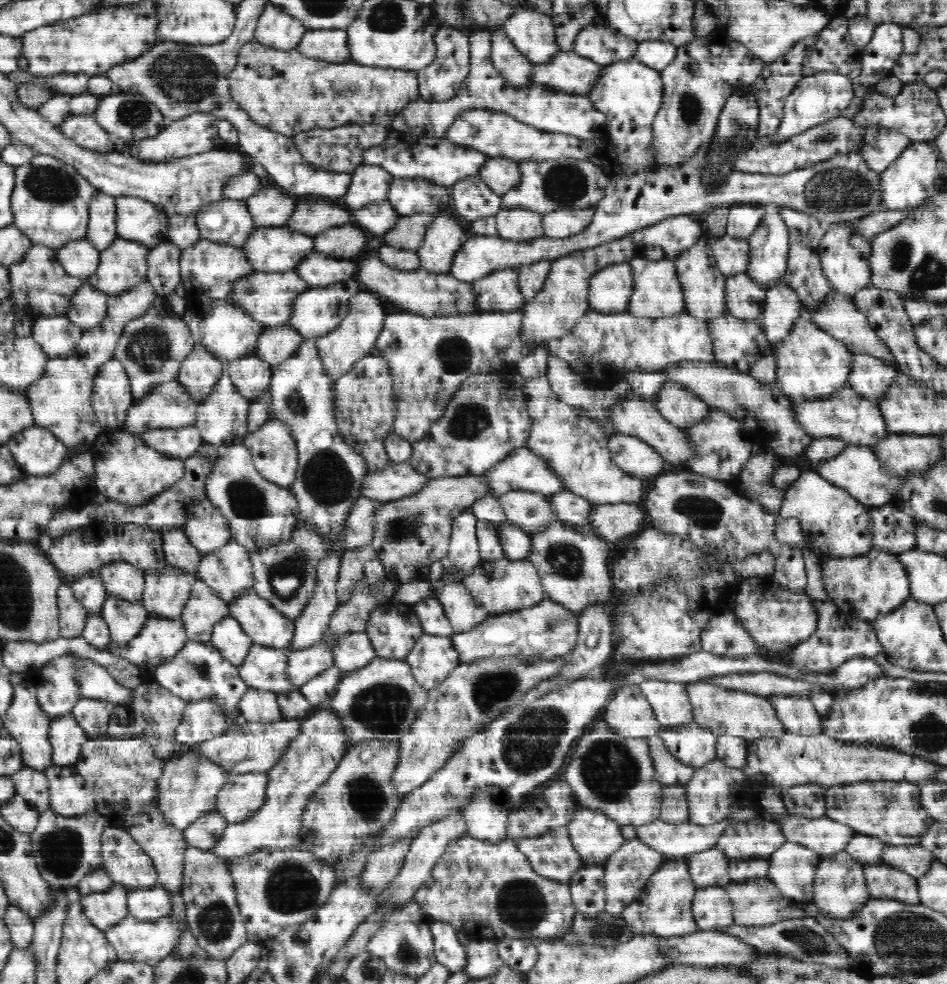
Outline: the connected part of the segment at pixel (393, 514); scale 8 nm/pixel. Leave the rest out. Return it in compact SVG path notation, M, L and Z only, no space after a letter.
M484 475L447 476L430 479L418 492L379 507L374 514L371 543L386 576L399 583L428 581L429 568L449 551L453 520L486 495L488 483Z

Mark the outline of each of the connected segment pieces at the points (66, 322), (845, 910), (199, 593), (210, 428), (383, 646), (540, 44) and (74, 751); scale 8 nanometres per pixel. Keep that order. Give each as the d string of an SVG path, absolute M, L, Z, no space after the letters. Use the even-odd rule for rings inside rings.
M67 315L41 316L33 321L31 337L49 358L63 358L73 354L83 331Z
M845 851L838 852L828 858L822 858L818 863L814 882L813 900L823 917L832 917L836 920L852 918L856 910L860 910L871 899L864 874L865 865L852 859Z
M198 578L180 619L190 640L208 643L215 624L228 615L228 603Z
M226 367L214 385L212 392L199 403L194 424L198 427L203 440L211 445L233 445L243 441L248 433L246 419L248 418L248 406L253 400L242 396L234 386Z
M392 600L371 611L364 631L368 633L376 657L405 660L423 635L412 603Z
M519 7L504 22L501 30L533 65L550 62L561 51L549 14Z
M70 714L51 719L49 740L55 766L75 766L84 744L90 740Z

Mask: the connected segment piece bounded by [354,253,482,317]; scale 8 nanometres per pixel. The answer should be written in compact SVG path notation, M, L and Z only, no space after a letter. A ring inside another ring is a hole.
M375 253L368 254L364 260L357 263L354 278L360 281L361 287L365 290L386 297L403 310L427 317L468 316L482 312L476 307L472 283L458 280L449 273L430 273L421 267L416 271L396 270L387 266Z

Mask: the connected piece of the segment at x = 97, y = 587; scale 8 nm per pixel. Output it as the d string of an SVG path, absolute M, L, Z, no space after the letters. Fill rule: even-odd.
M92 572L88 576L78 578L71 587L75 597L89 613L101 614L102 606L106 602L108 594L98 572Z

